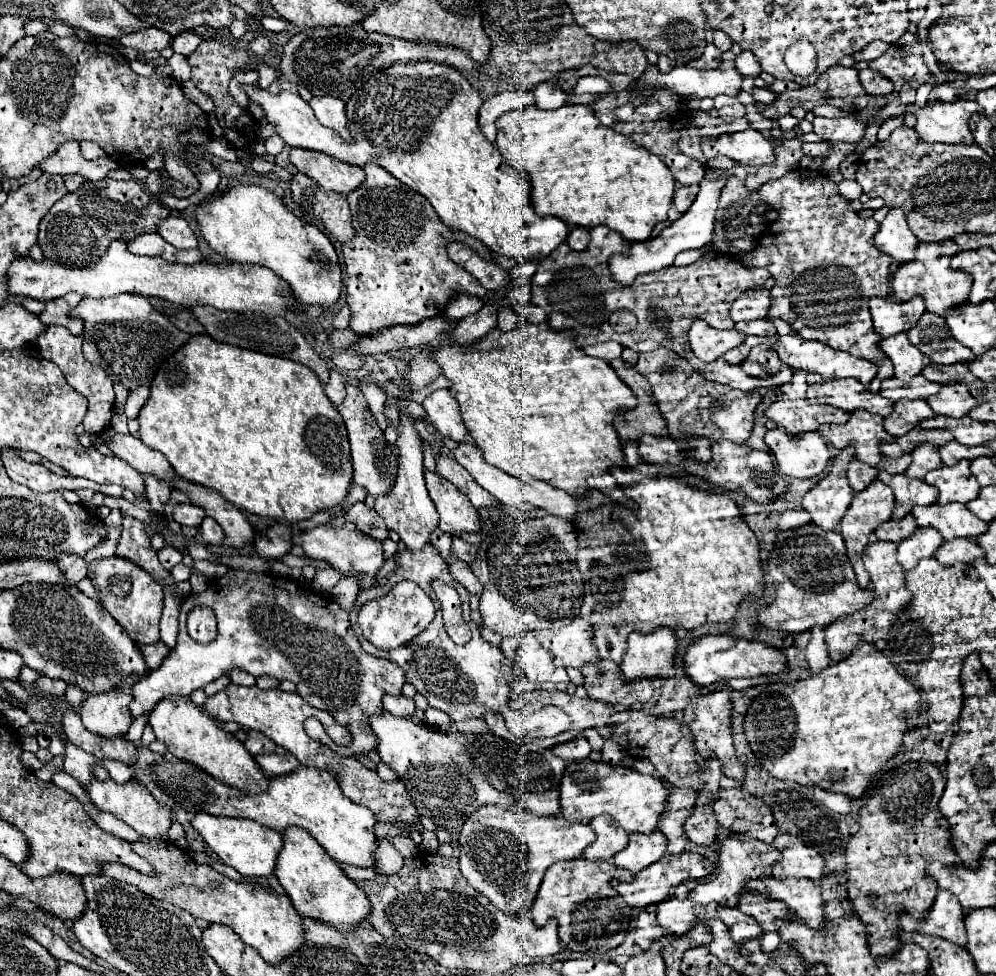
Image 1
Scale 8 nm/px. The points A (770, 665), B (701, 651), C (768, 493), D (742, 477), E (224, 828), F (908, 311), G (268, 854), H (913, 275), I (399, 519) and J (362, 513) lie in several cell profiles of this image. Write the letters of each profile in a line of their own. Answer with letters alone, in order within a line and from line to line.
A B
C D
E G
F
H
I
J

